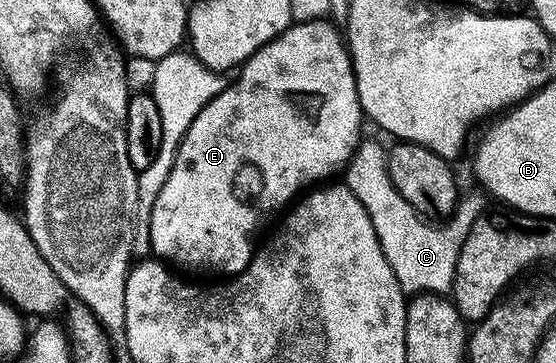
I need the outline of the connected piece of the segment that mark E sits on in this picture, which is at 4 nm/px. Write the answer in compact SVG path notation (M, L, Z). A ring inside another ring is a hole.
M328 19L290 24L286 32L278 34L276 40L267 42L251 59L240 65L237 74L237 81L234 84L230 83L215 98L211 98L211 102L203 106L198 116L191 122L190 128L183 134L182 142L175 154L174 165L171 166L171 172L167 175L162 190L159 191L150 218L150 246L154 257L170 265L178 264L179 267L186 268L189 272L218 272L221 275L218 277L221 278L238 276L252 262L254 251L259 244L257 235L268 226L269 219L280 208L288 209L306 190L333 178L328 178L328 176L333 176L336 172L337 175L344 173L345 165L353 157L353 151L363 139L363 133L361 133L363 113L357 93L357 79L353 73L353 61L349 58L349 49L342 33L337 25Z

